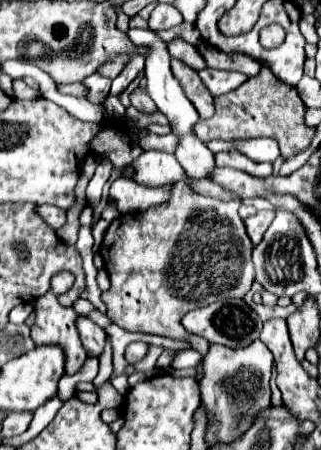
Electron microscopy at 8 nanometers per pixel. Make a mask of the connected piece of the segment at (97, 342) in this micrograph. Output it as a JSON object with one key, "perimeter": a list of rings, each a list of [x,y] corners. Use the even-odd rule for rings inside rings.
{"perimeter":[[[79,317],[77,327],[79,327],[81,341],[83,341],[83,347],[85,347],[87,355],[89,357],[99,357],[103,353],[103,347],[105,347],[105,337],[107,337],[105,331],[87,317]]]}

